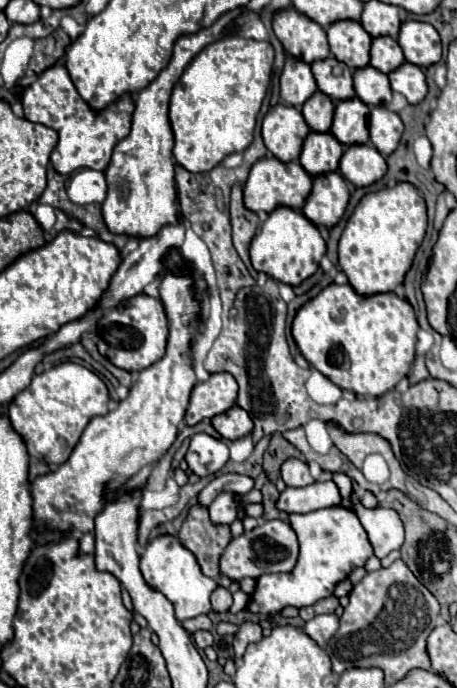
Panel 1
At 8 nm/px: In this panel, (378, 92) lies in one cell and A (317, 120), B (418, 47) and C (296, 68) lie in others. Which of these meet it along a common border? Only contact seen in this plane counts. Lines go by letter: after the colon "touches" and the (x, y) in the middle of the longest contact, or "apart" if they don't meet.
A: apart
B: apart
C: apart

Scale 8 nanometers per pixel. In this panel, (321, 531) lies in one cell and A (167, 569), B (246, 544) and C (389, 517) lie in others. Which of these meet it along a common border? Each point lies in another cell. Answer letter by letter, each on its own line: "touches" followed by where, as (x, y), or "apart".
A: apart
B: touches (297, 556)
C: touches (365, 531)

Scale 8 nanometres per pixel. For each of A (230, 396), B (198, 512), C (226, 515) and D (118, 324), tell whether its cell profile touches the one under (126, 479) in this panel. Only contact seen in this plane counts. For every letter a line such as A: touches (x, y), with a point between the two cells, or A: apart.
A: touches (188, 402)
B: apart
C: apart
D: touches (166, 341)

